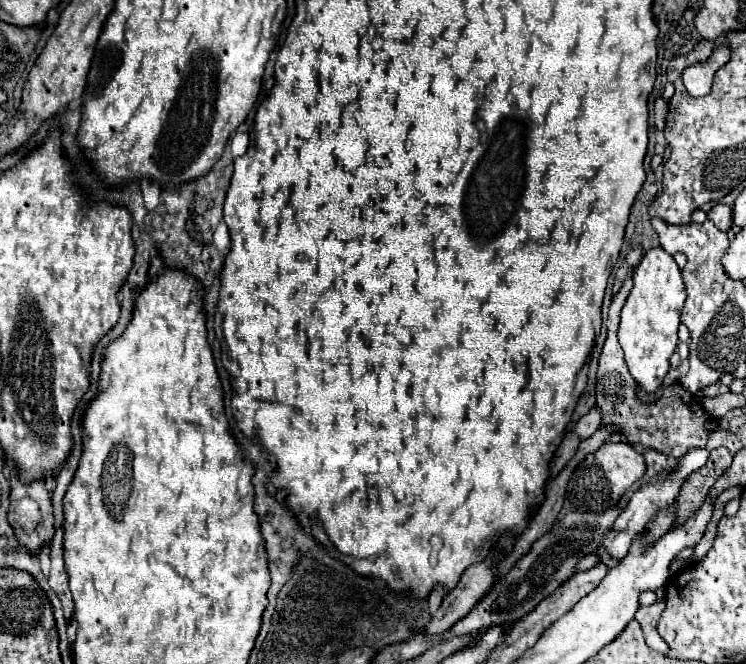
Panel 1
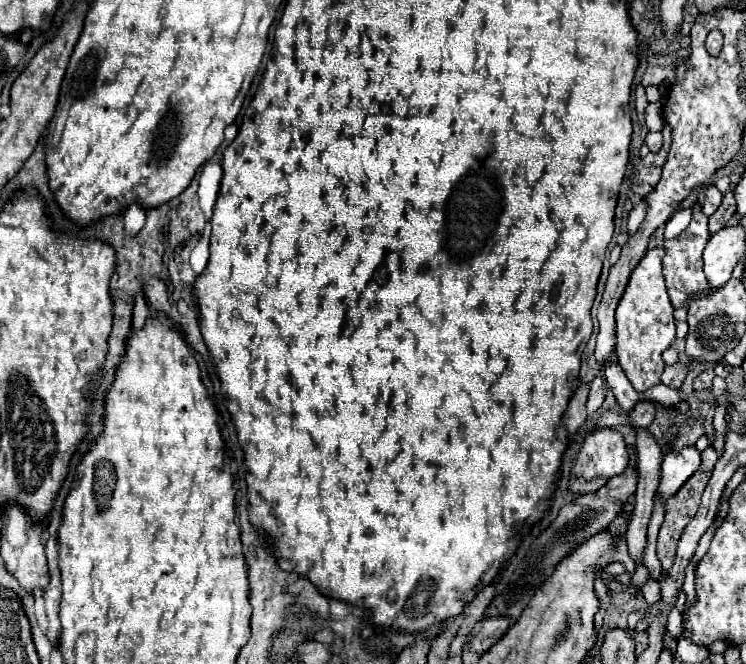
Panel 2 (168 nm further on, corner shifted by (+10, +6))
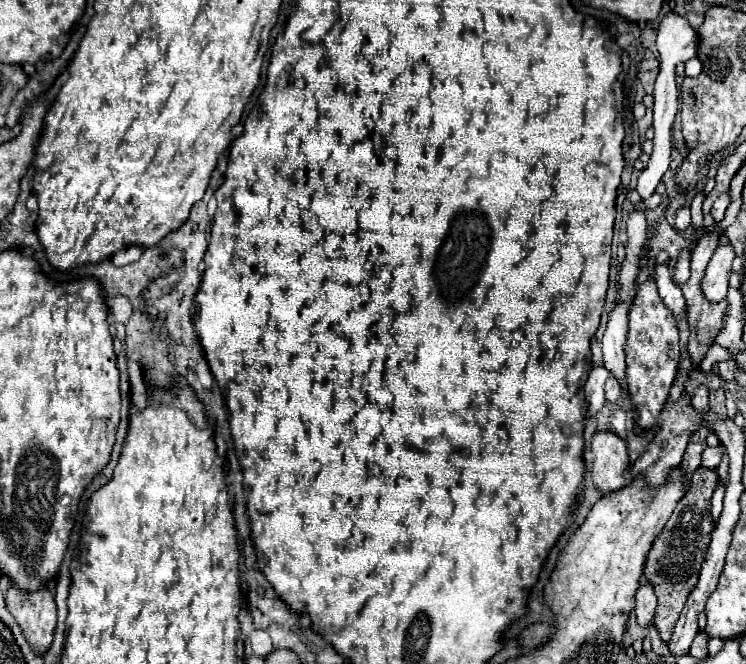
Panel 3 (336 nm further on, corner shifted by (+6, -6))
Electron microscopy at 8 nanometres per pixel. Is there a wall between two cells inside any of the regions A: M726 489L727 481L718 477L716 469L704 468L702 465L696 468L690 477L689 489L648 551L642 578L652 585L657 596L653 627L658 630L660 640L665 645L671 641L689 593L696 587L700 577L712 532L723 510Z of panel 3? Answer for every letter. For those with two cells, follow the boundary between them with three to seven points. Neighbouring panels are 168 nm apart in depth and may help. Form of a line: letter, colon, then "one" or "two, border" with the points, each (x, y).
A: two, border (721, 480), (710, 498), (710, 517), (714, 525)

